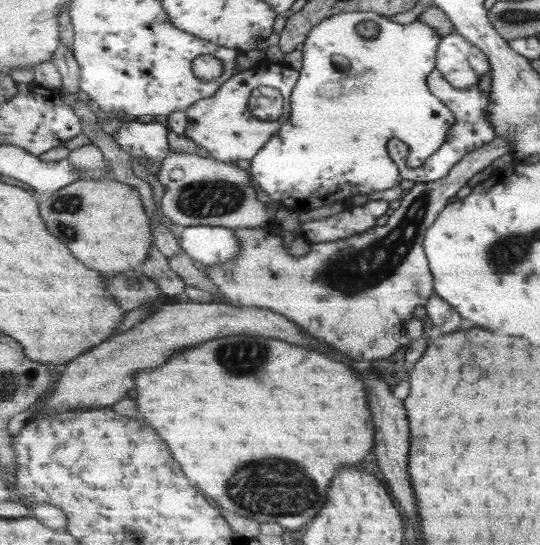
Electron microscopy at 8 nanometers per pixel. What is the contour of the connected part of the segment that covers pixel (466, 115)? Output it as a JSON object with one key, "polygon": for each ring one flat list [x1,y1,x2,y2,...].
{"polygon":[[435,68,426,76,426,85,427,88,430,89,430,92,450,109,451,114,454,116,454,123,446,132,446,139,442,147,435,151,433,155,427,157,420,167,409,168,409,166,407,166,407,156,403,156,403,152,401,152,401,148,403,148,403,142,401,142,401,140,395,140,395,142,389,144,389,152,391,152,391,156,395,156,395,162,398,164,399,170,403,172,403,178,416,183,430,183,443,179,444,176,450,172,450,168,455,163,458,163,459,159,465,153,483,147,483,145,487,145,487,143,491,143,491,140,496,137,493,127,488,123,486,114,484,114,488,103,488,93,479,91,477,84,468,86,463,90,457,90,453,88,442,76,442,73]]}

